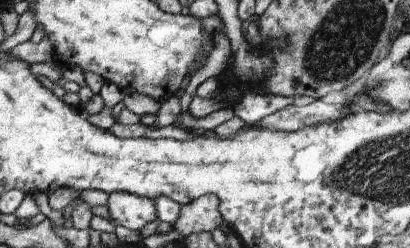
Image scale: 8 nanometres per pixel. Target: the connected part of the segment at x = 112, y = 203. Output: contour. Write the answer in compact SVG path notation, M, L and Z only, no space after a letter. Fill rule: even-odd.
M130 192L109 193L106 205L114 224L131 230L140 231L145 224L158 217L153 199Z

